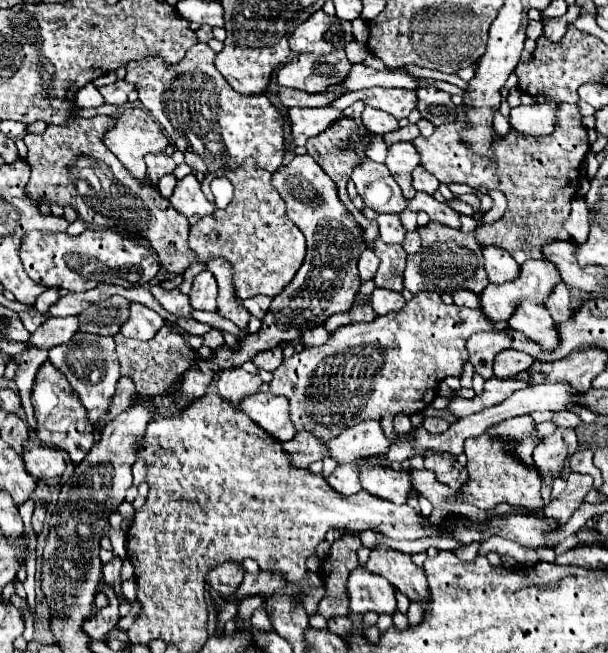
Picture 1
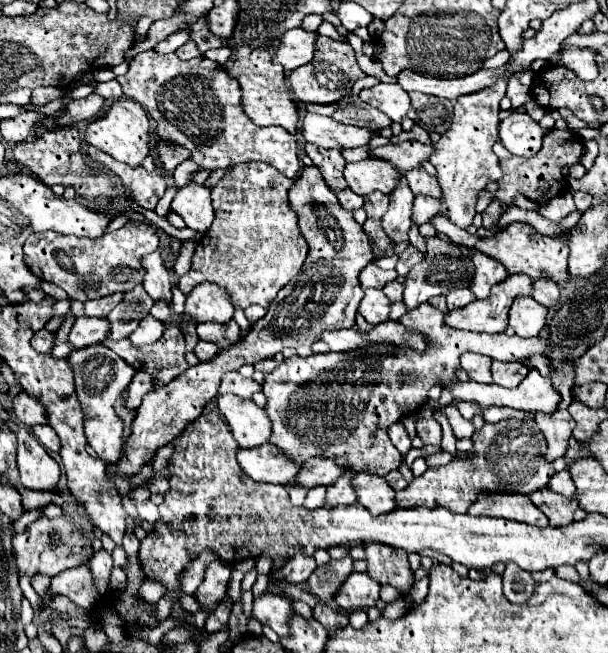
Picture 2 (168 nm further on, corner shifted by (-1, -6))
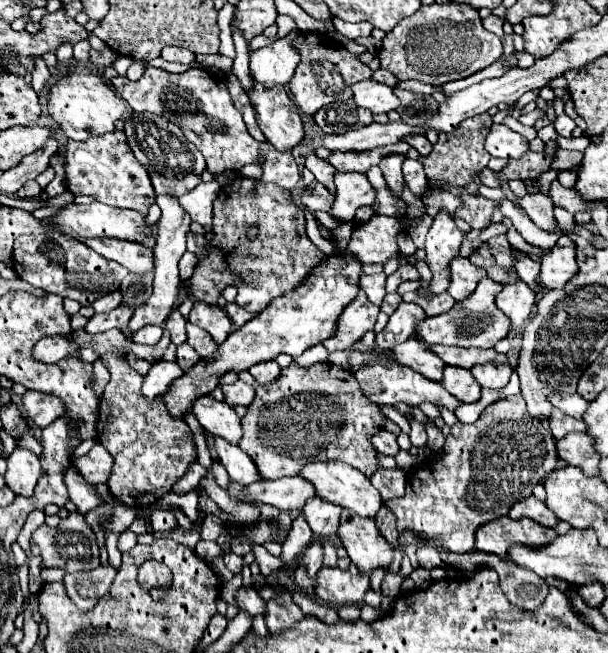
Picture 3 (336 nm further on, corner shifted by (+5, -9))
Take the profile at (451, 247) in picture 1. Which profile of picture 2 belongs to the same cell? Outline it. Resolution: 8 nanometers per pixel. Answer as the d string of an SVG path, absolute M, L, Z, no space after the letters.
M426 238L426 244L428 244L428 256L410 270L408 280L404 284L404 304L408 312L418 308L432 296L448 294L452 288L468 288L472 282L472 268L474 268L472 260L462 256L456 244L446 244L438 238Z

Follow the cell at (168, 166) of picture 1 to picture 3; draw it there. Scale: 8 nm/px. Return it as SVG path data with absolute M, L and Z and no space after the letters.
M120 131L114 135L90 137L88 141L68 141L66 145L66 183L74 195L94 195L98 201L120 207L134 209L142 215L148 213L148 207L156 201L154 187L150 187L148 171L134 159L126 137Z

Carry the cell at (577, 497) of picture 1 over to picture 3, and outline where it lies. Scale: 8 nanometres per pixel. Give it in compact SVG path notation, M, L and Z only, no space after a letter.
M530 495L530 499L522 499L518 503L514 503L514 507L508 513L512 519L520 519L520 517L530 517L536 523L542 523L546 527L556 527L558 517L546 507L546 503L538 501L534 495Z

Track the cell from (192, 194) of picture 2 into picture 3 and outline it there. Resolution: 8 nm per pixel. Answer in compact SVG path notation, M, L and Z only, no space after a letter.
M216 179L208 183L200 181L198 187L180 197L182 209L192 217L194 223L200 223L206 231L212 231L212 201L216 199L218 189L220 183Z

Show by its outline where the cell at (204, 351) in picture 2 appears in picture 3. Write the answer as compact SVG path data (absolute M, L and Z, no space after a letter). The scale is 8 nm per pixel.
M190 343L178 345L178 349L176 349L176 363L178 363L184 371L188 371L190 367L194 367L198 361L200 361L200 355L194 351L194 347L192 347Z

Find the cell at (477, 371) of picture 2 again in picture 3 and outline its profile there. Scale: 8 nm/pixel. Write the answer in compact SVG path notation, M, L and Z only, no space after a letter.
M446 365L444 369L444 379L442 385L456 395L458 399L462 399L464 403L472 403L480 399L480 383L474 379L472 371L466 367L454 367L454 365Z

